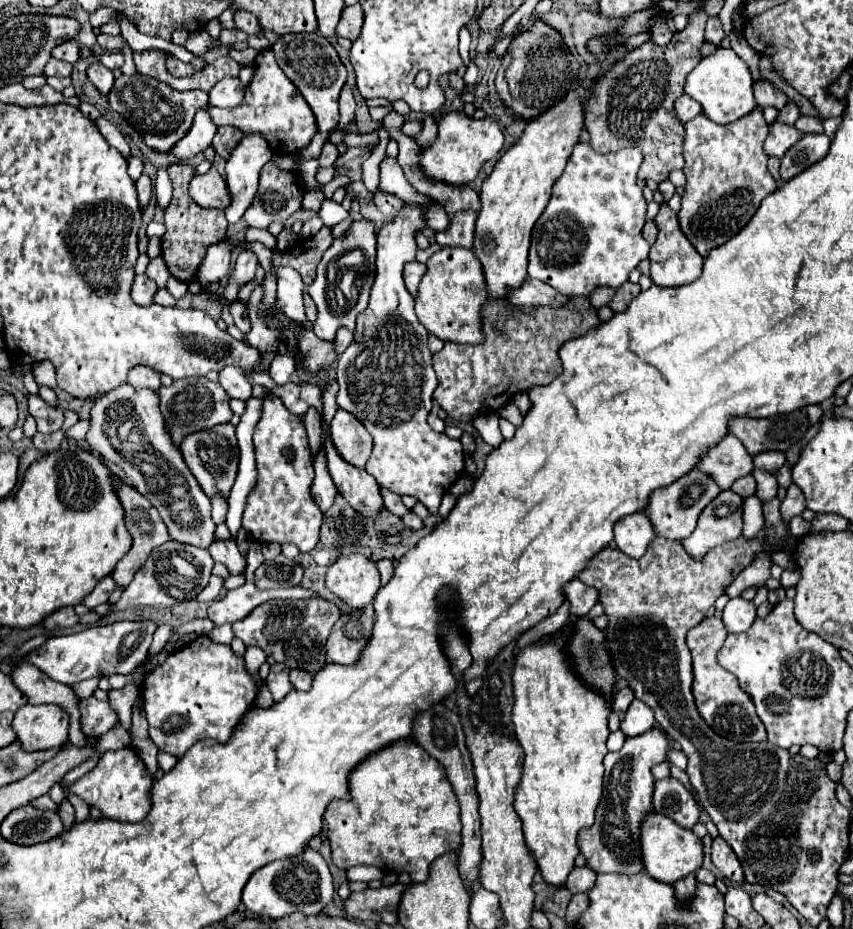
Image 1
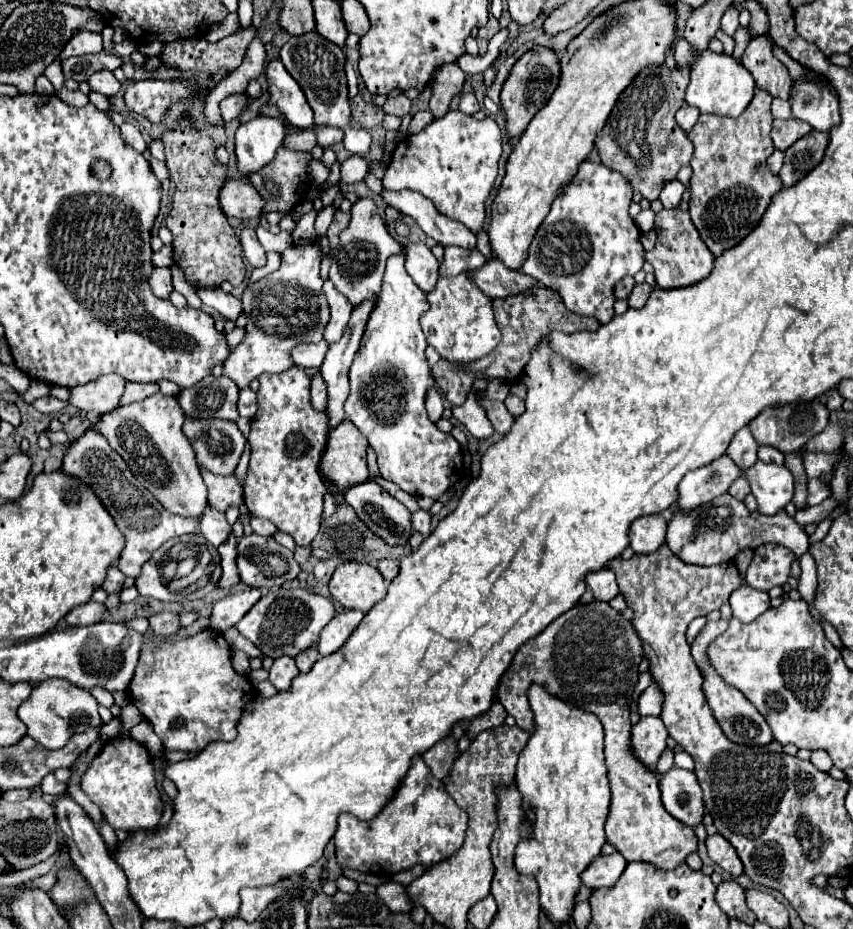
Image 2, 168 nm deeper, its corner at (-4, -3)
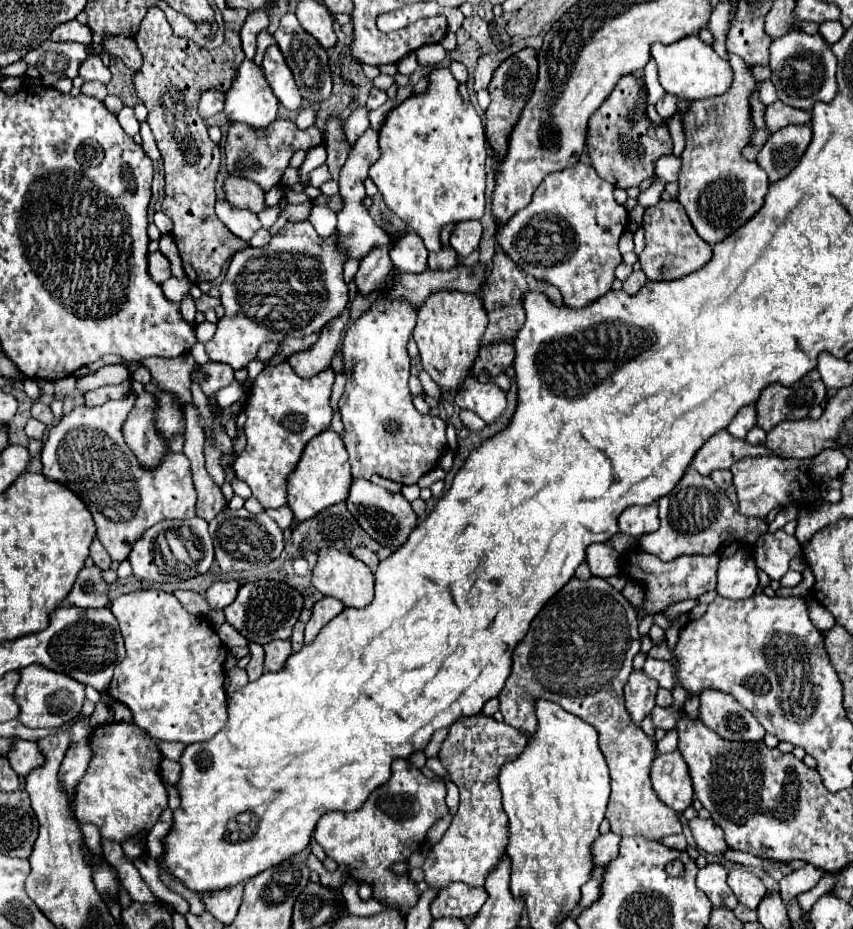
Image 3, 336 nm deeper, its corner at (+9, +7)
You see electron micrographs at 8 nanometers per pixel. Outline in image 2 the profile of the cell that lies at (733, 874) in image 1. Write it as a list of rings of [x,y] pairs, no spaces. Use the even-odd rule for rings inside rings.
[[[721,834],[707,836],[705,846],[707,846],[709,858],[711,858],[715,864],[719,864],[725,872],[729,872],[731,876],[743,874],[743,864],[741,864],[741,860],[739,860],[735,848],[733,848]]]

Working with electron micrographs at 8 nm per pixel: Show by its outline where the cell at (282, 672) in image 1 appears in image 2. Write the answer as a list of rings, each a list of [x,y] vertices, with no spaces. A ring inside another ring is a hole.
[[[281,656],[273,662],[271,670],[269,670],[269,682],[277,688],[277,690],[287,690],[291,688],[291,680],[299,674],[297,666],[295,666],[295,658],[291,656]]]

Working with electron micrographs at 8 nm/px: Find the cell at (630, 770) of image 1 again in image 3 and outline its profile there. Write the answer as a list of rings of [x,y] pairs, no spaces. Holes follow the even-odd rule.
[[[632,672],[630,680],[624,688],[626,692],[626,710],[630,714],[632,724],[640,726],[642,720],[652,712],[654,698],[656,698],[656,690],[658,684],[654,684],[654,680],[650,680],[648,676],[642,676],[642,672]]]

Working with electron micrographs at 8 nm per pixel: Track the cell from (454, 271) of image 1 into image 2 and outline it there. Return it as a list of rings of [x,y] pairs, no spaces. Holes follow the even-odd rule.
[[[467,272],[459,274],[459,276],[441,276],[435,290],[427,294],[427,300],[431,304],[431,308],[421,316],[421,326],[427,338],[427,344],[433,346],[441,358],[453,362],[453,364],[469,364],[473,360],[479,360],[483,356],[487,356],[501,340],[501,330],[493,318],[493,306],[491,306],[491,298],[487,298],[487,294],[483,294],[475,284],[471,284],[471,278]]]

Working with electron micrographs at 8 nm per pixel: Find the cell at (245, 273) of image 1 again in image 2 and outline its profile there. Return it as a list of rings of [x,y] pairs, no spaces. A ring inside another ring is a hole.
[[[243,228],[239,240],[241,240],[243,254],[245,254],[247,262],[249,262],[253,268],[265,266],[265,250],[263,250],[263,246],[261,246],[259,240],[257,240],[255,230],[253,230],[253,228]]]

